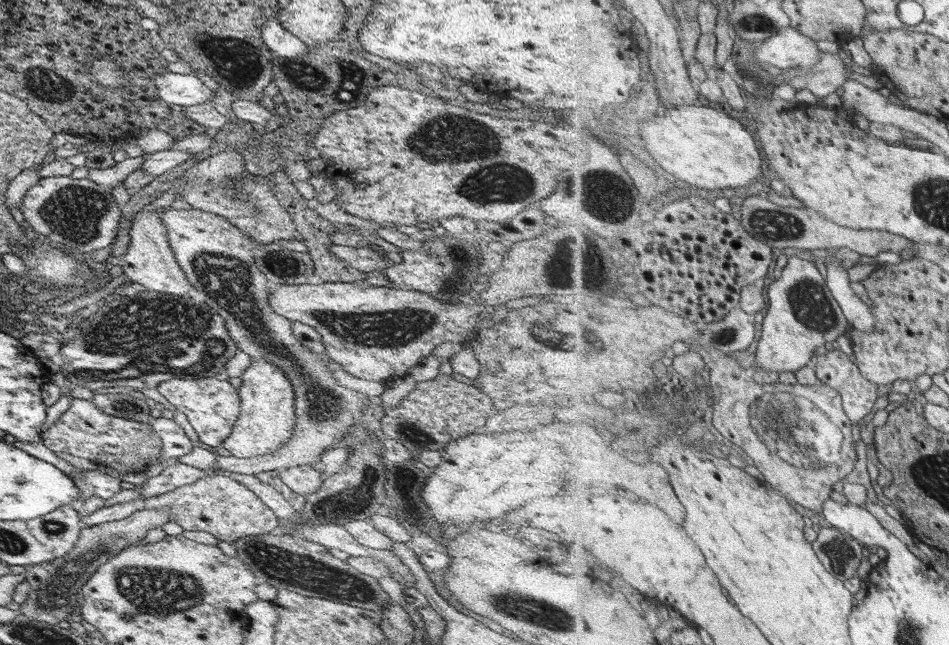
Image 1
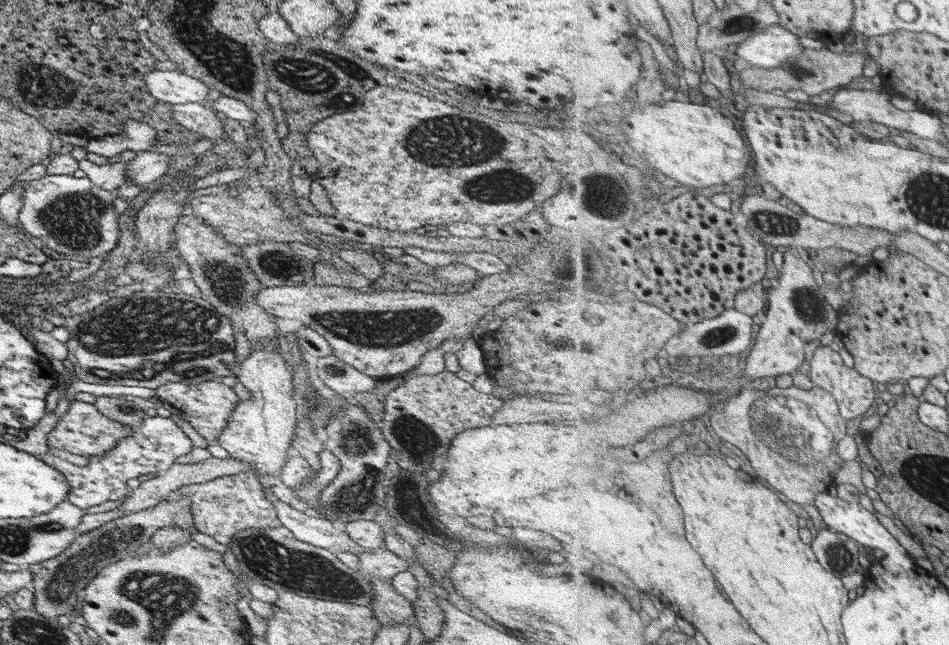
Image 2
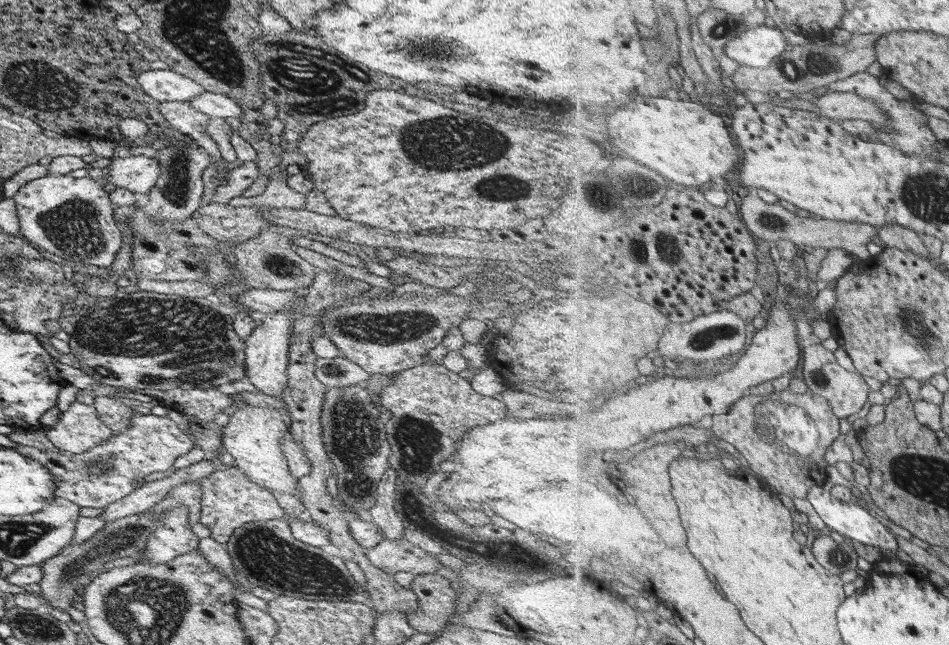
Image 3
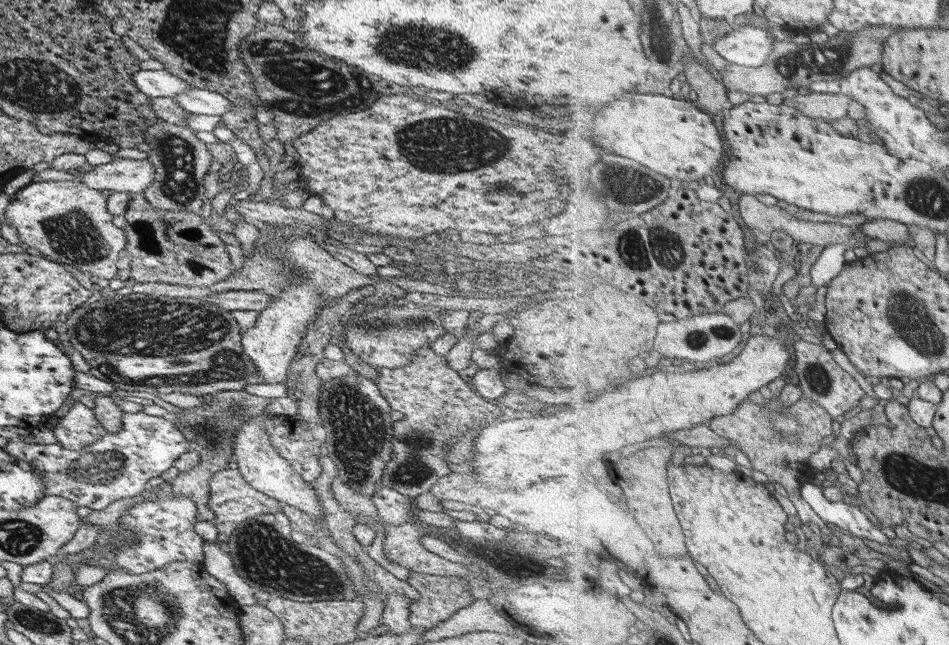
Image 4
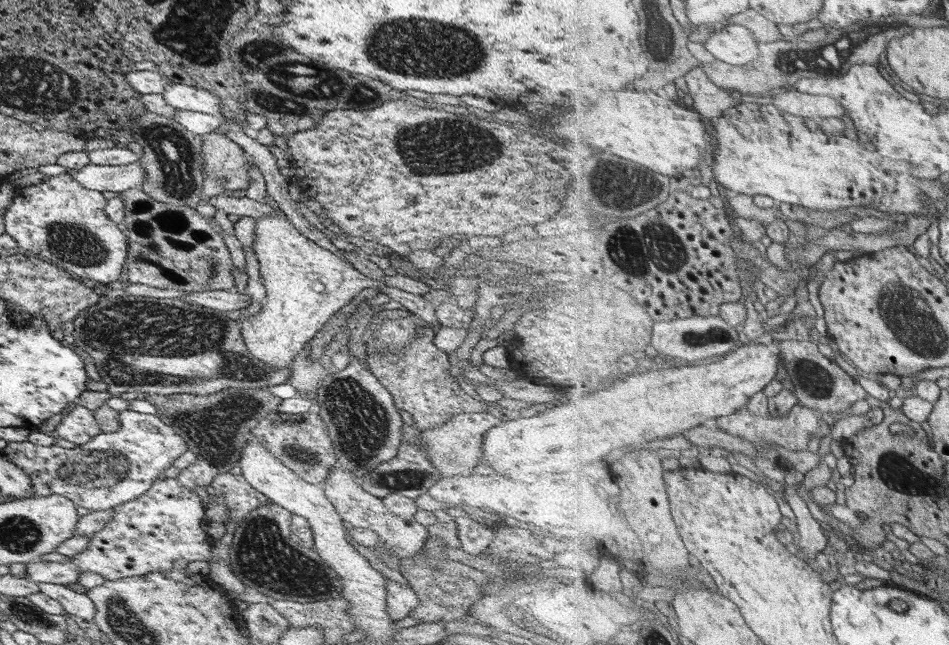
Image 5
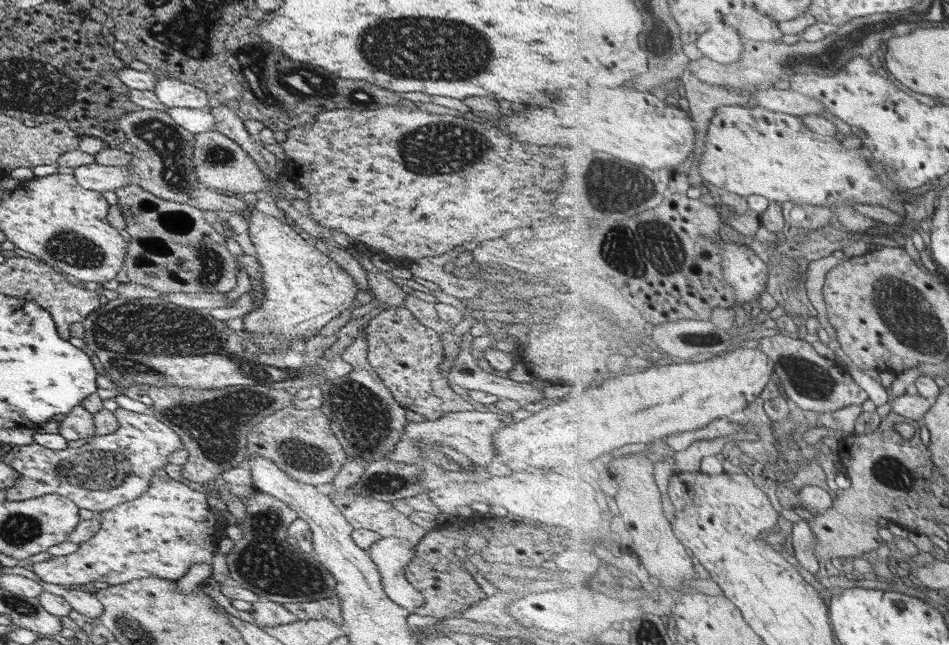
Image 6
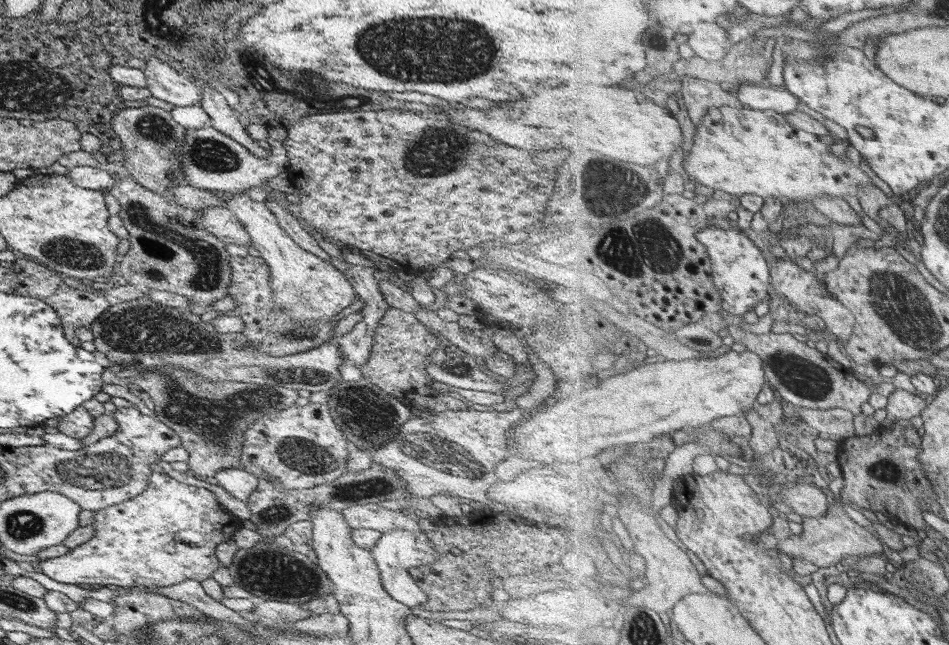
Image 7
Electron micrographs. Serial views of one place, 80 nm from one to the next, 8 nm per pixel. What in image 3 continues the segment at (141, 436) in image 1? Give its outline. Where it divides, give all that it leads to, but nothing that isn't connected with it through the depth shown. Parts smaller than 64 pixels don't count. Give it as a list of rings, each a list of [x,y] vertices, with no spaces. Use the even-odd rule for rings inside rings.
[[[74,401],[44,434],[55,449],[78,454],[112,438],[115,432],[98,419],[92,405]]]

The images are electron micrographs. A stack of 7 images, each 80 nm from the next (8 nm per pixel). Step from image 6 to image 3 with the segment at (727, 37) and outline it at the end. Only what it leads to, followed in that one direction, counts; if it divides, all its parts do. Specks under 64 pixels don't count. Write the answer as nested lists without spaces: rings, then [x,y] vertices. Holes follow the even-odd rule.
[[[766,25],[742,32],[727,46],[727,54],[741,64],[767,68],[787,50],[788,43],[781,29]]]

